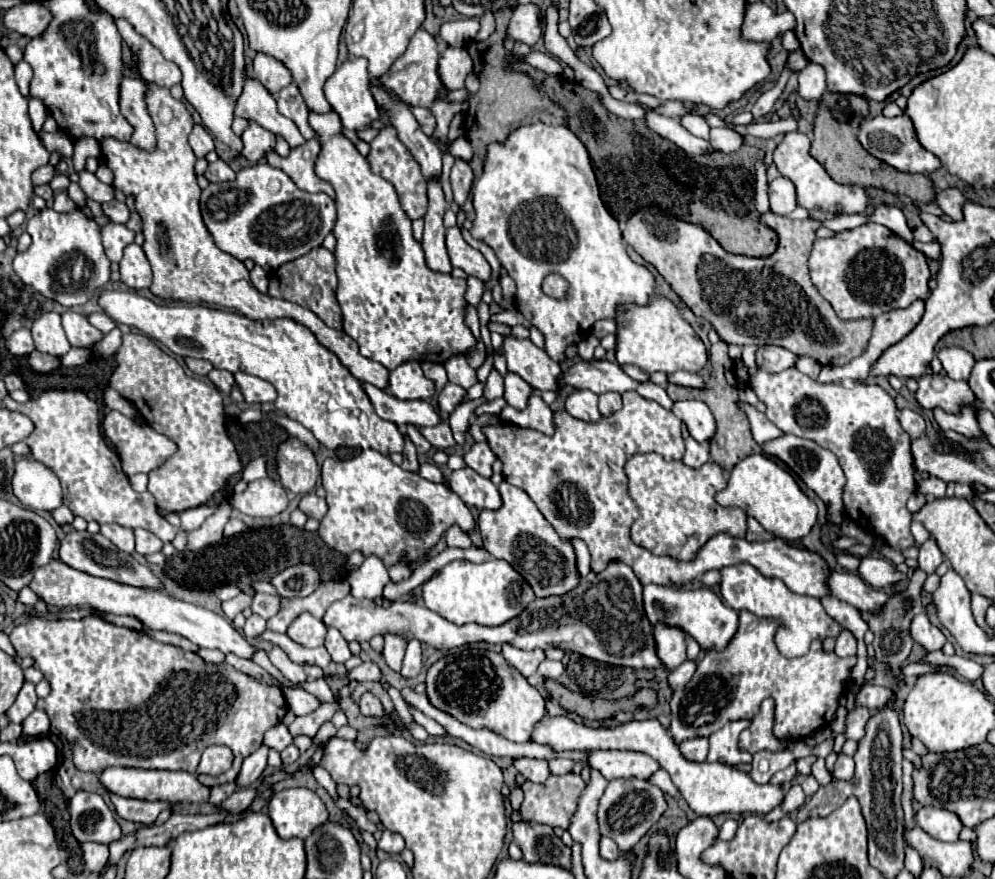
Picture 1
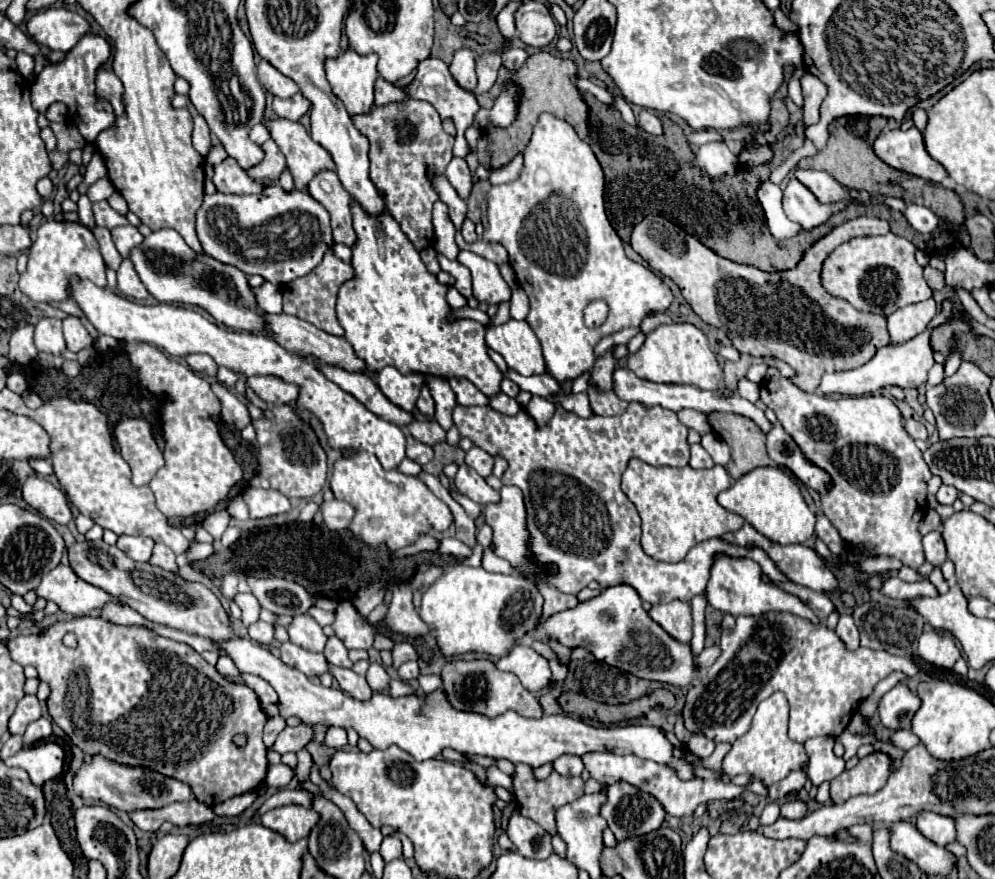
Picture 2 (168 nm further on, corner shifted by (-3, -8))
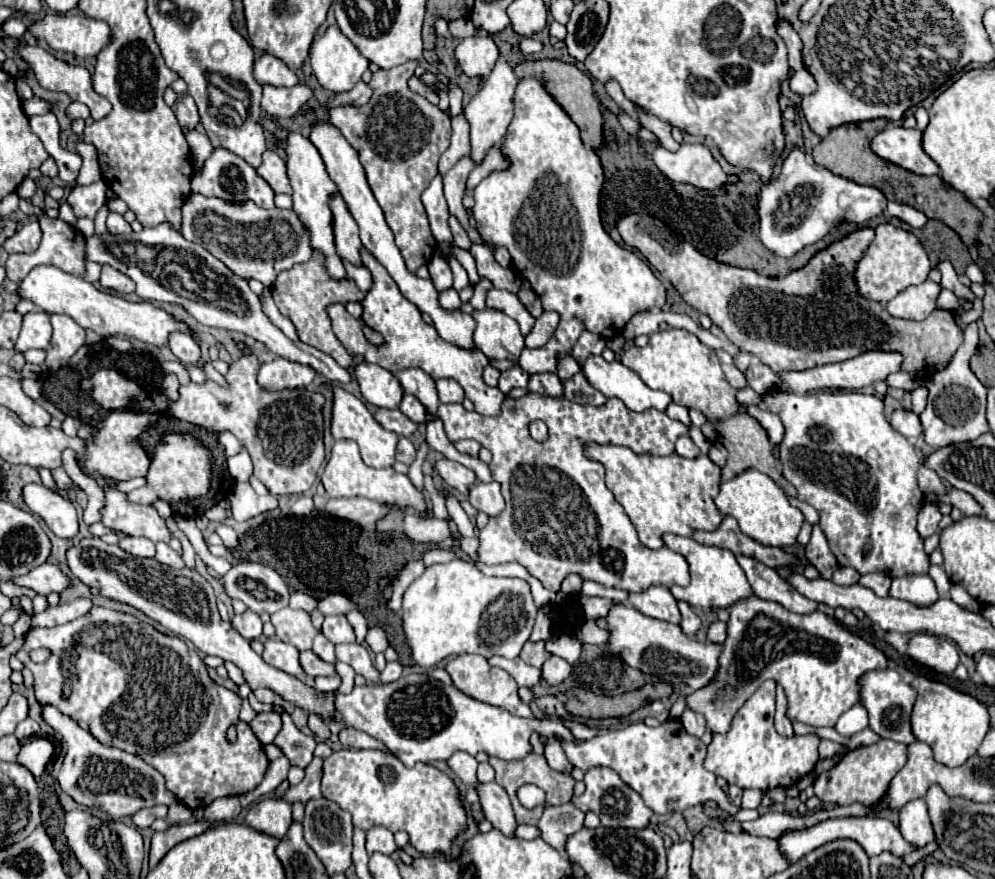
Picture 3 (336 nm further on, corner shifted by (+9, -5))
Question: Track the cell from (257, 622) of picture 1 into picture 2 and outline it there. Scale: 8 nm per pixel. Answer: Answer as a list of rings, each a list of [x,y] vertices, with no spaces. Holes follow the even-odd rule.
[[[254,622],[250,628],[248,628],[248,632],[250,632],[250,638],[254,640],[254,642],[258,642],[258,644],[264,644],[264,646],[268,646],[268,644],[272,644],[272,640],[274,640],[274,626],[272,624],[266,624],[266,622]]]

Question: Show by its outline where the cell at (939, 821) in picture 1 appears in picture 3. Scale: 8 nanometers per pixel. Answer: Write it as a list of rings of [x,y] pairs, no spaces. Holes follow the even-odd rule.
[[[924,799],[908,801],[900,809],[900,833],[914,849],[922,849],[934,841],[934,831]]]

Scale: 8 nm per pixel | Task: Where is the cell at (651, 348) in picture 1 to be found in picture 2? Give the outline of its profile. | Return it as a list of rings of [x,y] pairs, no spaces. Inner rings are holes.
[[[660,324],[646,334],[646,342],[636,354],[628,356],[628,368],[650,382],[694,384],[704,390],[716,390],[722,382],[722,368],[712,354],[702,330],[692,324]]]

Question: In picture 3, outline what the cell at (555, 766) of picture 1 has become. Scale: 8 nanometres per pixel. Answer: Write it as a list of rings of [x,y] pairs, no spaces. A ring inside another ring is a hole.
[[[546,739],[544,743],[544,757],[548,761],[548,765],[560,773],[570,773],[572,771],[572,763],[568,763],[568,757],[564,755],[560,743],[556,739]]]

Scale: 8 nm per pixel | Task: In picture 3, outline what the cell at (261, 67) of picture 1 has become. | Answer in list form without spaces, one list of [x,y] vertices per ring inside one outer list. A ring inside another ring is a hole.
[[[262,55],[254,63],[254,75],[256,81],[262,85],[274,85],[274,87],[294,87],[300,83],[294,69],[290,69],[284,61],[280,61],[274,55]]]

